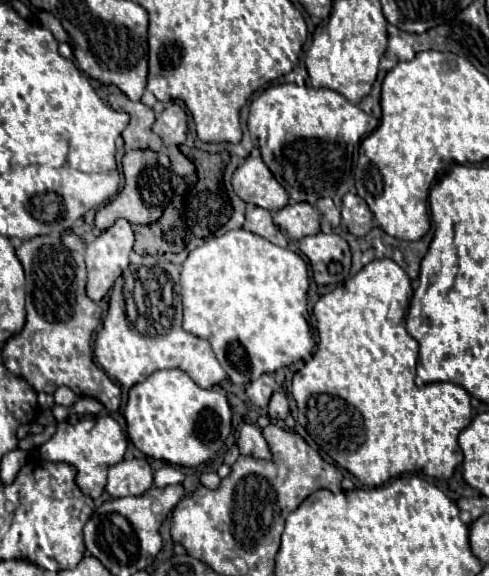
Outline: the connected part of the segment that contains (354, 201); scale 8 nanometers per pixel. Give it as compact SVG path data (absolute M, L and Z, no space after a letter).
M347 193L343 197L343 209L341 209L343 223L347 225L349 233L355 237L363 237L373 229L373 213L369 211L367 203L353 193Z

